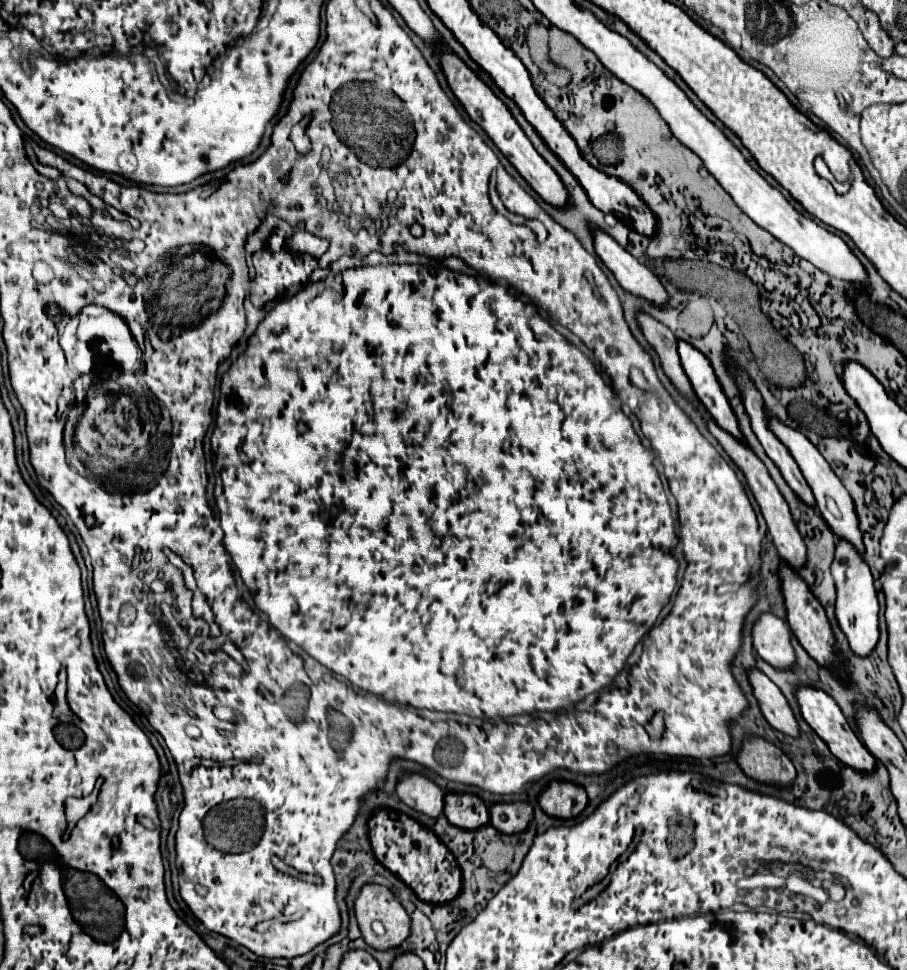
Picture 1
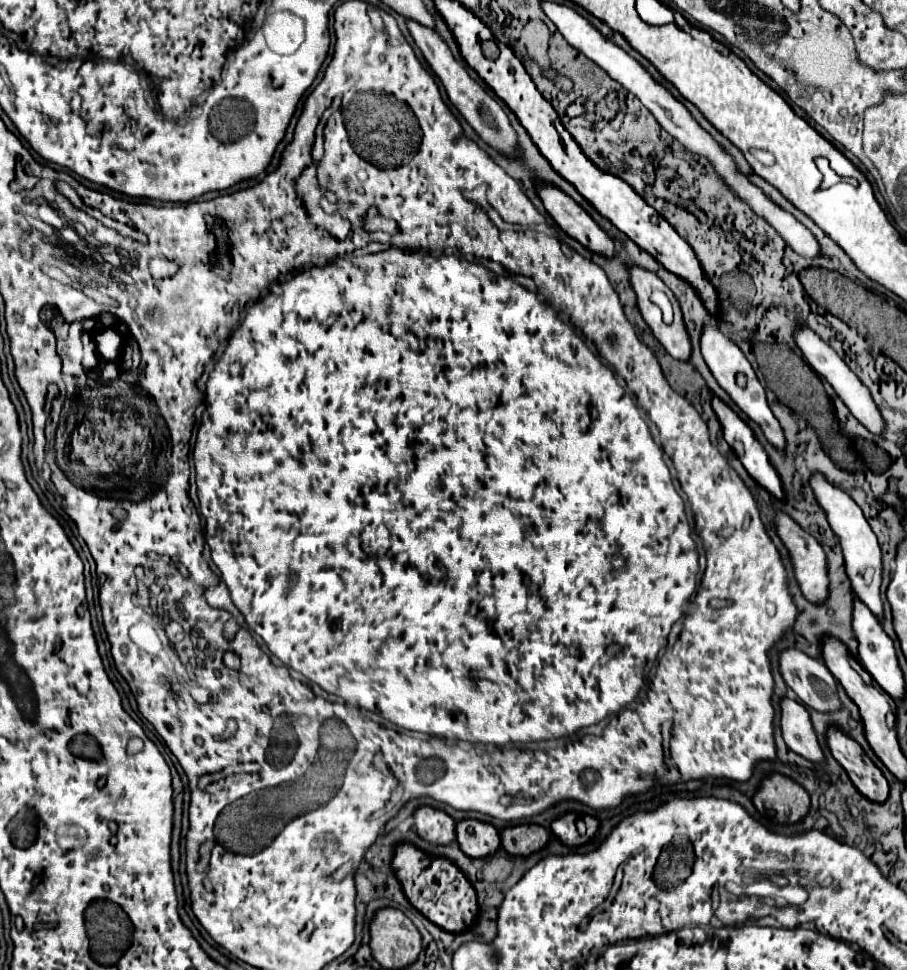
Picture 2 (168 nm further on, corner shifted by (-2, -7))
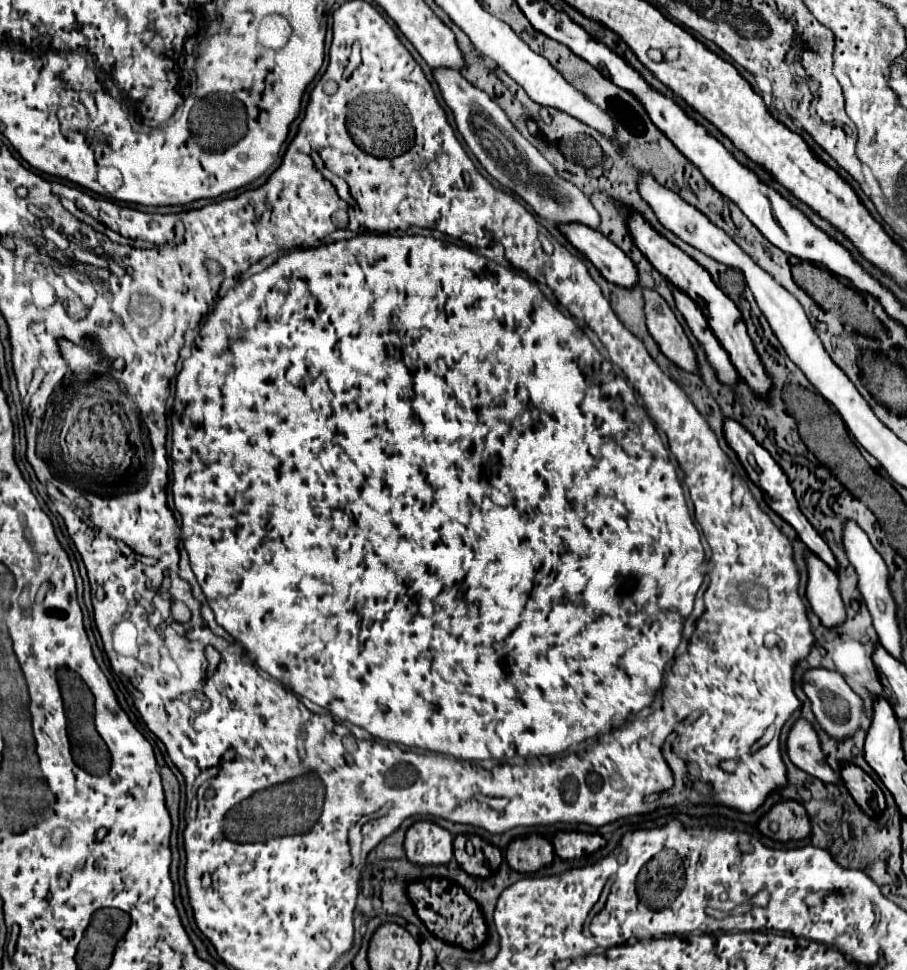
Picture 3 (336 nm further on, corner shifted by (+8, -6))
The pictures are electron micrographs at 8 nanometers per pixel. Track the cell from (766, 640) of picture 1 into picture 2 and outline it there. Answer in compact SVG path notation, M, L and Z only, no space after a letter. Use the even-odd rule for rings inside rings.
M787 649L779 661L783 679L811 709L833 713L843 707L837 695L837 679L823 661L811 659L797 649Z

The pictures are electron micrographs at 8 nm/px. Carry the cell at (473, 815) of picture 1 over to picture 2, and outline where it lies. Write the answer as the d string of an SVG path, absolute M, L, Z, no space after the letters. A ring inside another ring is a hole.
M465 819L457 823L457 843L467 857L483 859L497 853L501 847L501 837L499 831L489 823Z

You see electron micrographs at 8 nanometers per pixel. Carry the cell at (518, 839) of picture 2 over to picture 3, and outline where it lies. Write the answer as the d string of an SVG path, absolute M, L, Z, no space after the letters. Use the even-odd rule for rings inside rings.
M539 834L515 838L505 852L509 866L517 872L537 872L541 866L551 864L555 852L549 840Z

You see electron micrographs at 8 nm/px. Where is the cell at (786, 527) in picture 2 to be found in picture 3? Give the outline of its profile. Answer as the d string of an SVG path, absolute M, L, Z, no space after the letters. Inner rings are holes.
M805 548L803 552L807 564L807 588L805 596L811 610L819 616L823 626L839 626L845 620L845 606L839 596L839 580L835 570L831 570L821 558Z

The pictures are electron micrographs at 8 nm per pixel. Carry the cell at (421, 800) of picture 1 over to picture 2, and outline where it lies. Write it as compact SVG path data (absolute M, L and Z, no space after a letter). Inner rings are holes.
M419 807L413 815L415 829L421 839L433 845L453 845L455 843L455 821L433 807Z

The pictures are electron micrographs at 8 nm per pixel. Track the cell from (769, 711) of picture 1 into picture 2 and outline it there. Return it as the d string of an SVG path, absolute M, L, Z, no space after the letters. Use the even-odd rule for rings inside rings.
M785 697L781 701L781 711L783 711L781 731L783 731L783 739L787 747L813 763L823 763L825 757L819 747L815 729L811 725L809 711L805 709L805 705Z

